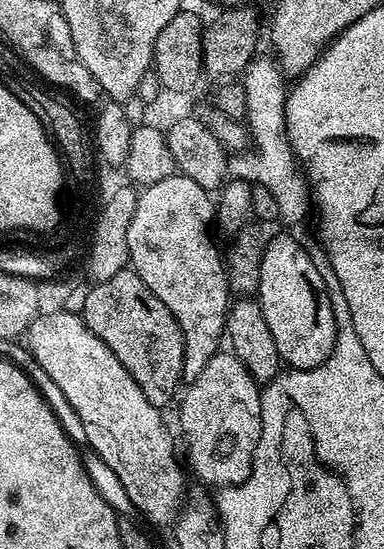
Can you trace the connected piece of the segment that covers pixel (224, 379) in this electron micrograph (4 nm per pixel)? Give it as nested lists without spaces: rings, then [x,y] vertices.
[[[219,352],[214,355],[208,362],[208,365],[200,372],[199,378],[194,384],[189,385],[181,395],[178,402],[180,406],[180,428],[185,436],[184,442],[186,444],[186,461],[187,467],[206,484],[216,486],[215,488],[230,487],[234,484],[244,482],[250,473],[250,467],[254,461],[254,451],[256,450],[256,442],[260,442],[260,430],[262,429],[262,394],[260,391],[259,381],[252,378],[252,374],[244,366],[244,362],[240,362],[238,358],[231,352]]]

